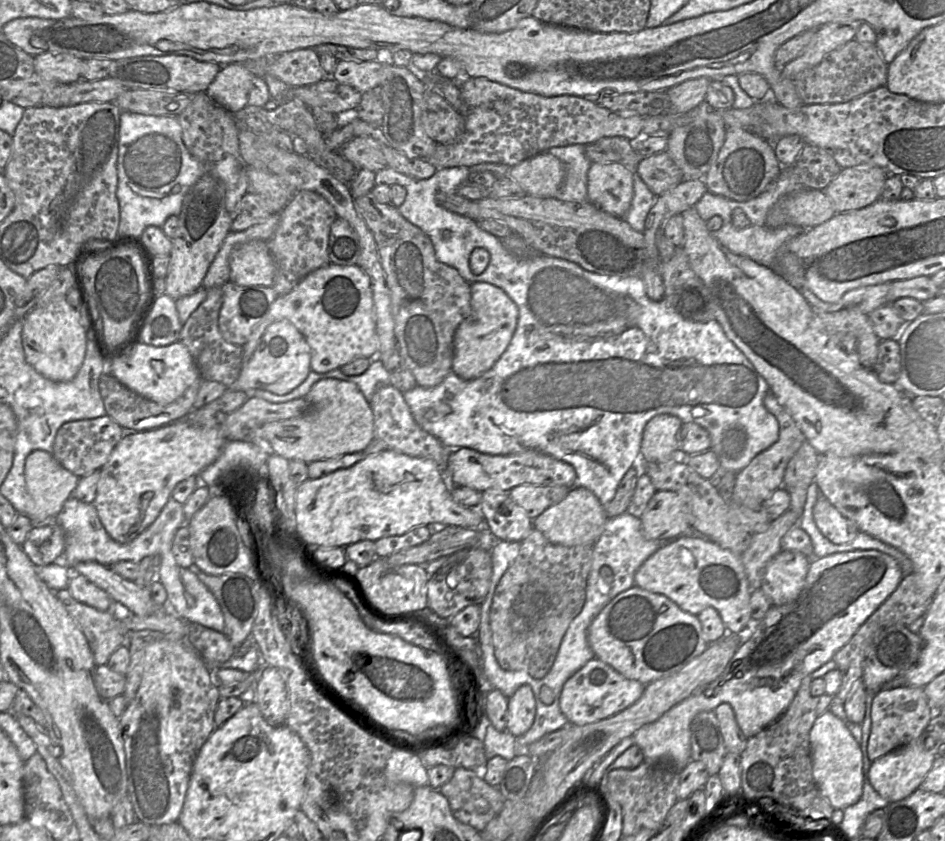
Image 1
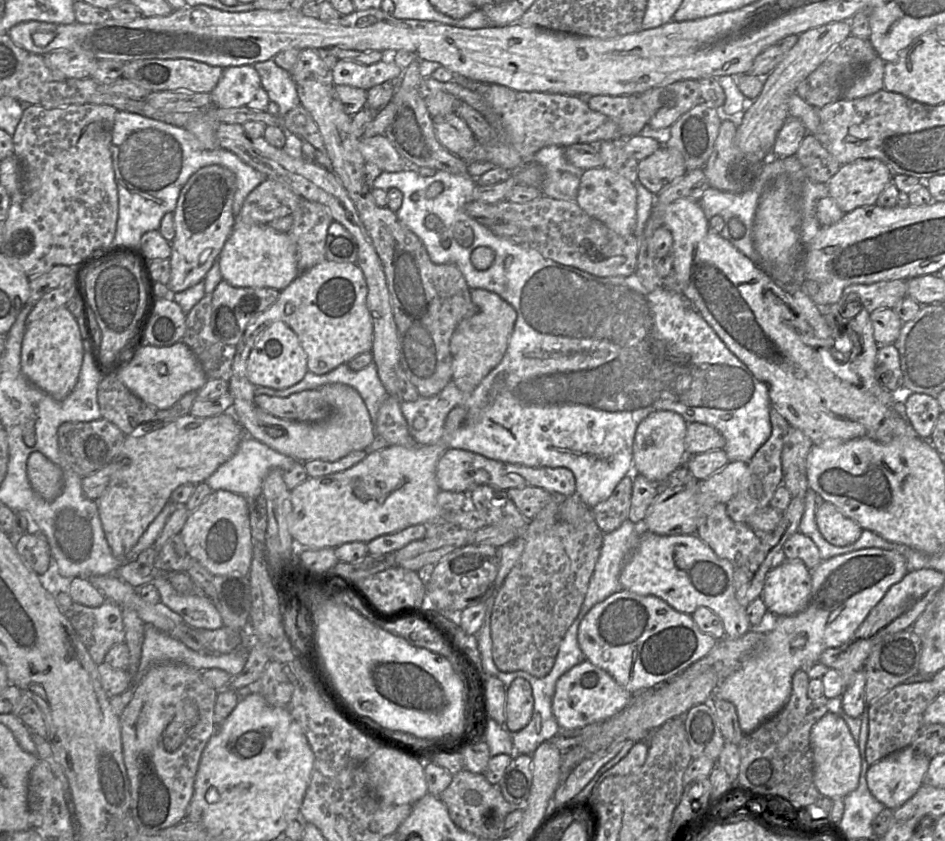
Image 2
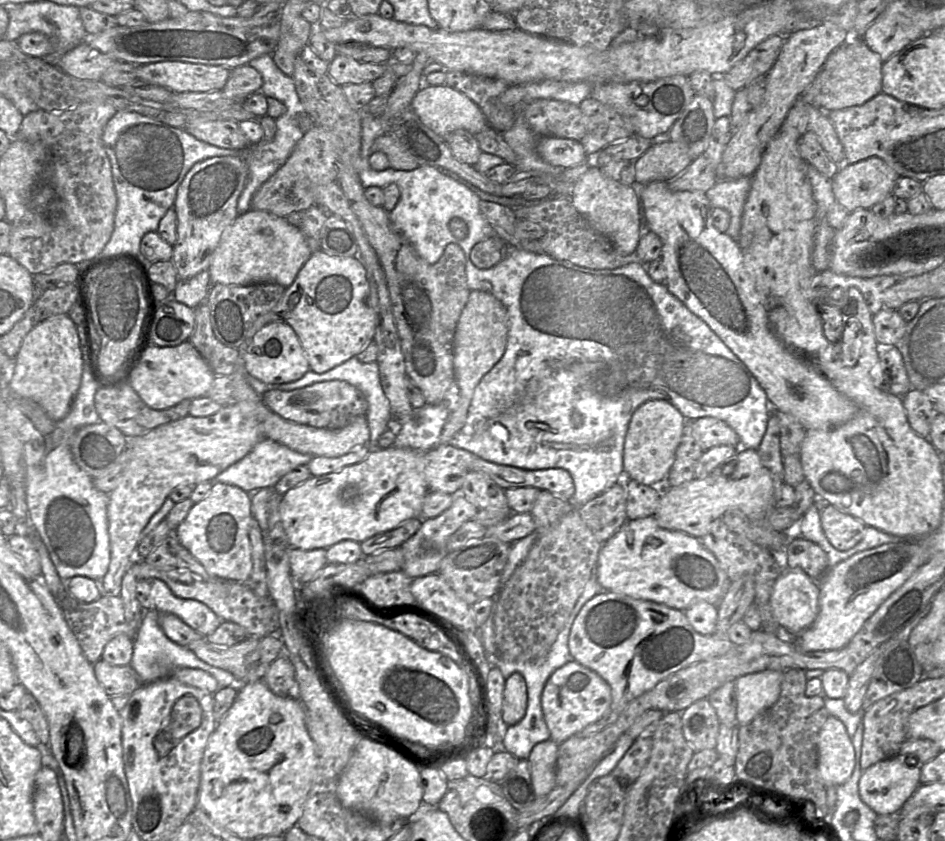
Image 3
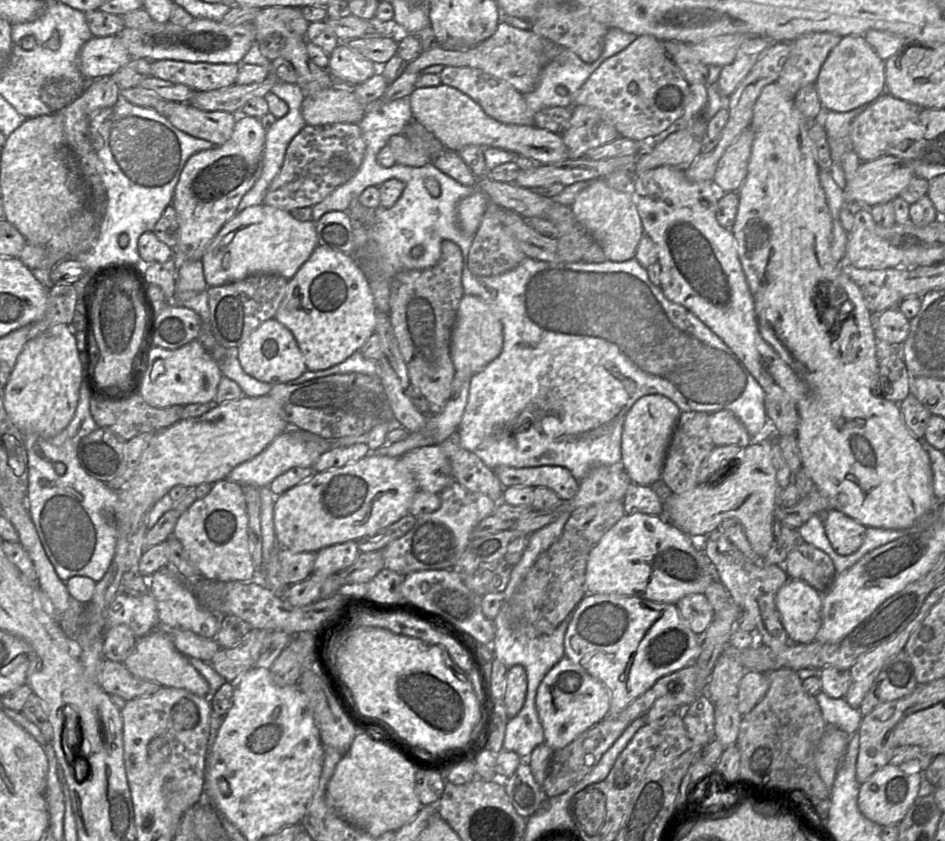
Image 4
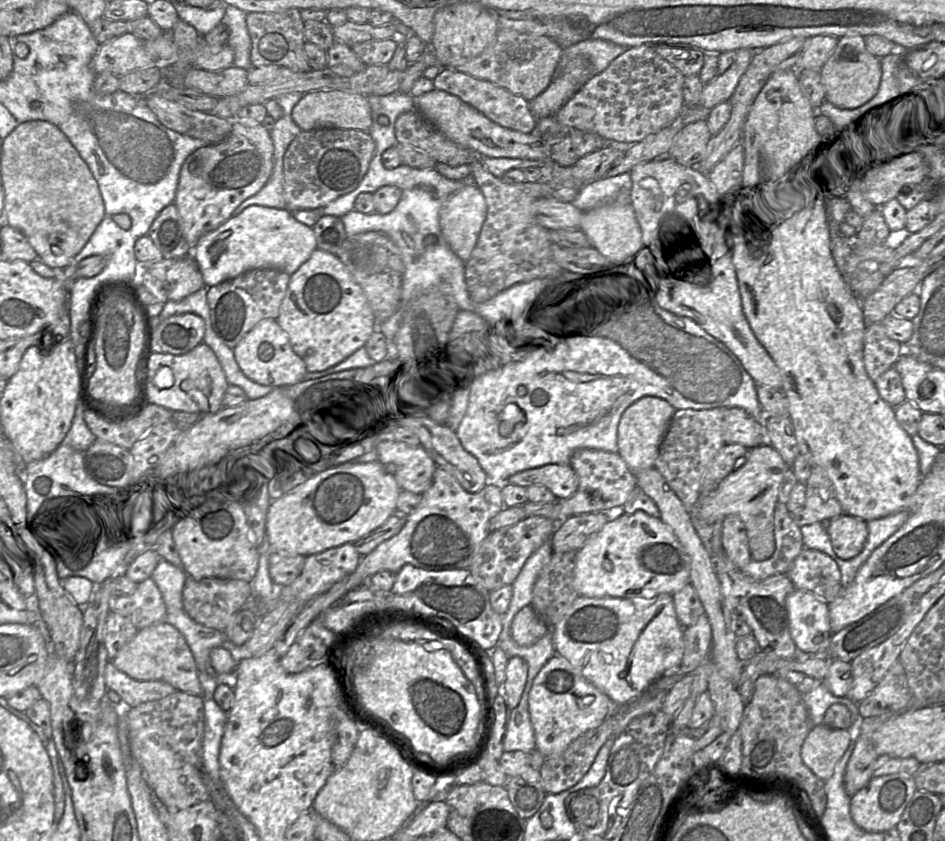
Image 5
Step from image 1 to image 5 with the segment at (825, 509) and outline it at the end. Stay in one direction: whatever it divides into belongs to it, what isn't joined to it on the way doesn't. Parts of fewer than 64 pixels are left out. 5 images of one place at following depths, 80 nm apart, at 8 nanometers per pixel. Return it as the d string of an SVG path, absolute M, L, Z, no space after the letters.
M846 513L831 519L826 530L834 552L844 560L857 556L868 537L867 521Z

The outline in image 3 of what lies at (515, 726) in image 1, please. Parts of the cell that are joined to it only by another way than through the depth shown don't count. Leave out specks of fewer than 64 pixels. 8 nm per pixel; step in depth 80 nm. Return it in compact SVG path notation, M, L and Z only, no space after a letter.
M514 672L506 679L503 693L501 715L507 726L515 725L523 719L527 702L526 681L520 673Z

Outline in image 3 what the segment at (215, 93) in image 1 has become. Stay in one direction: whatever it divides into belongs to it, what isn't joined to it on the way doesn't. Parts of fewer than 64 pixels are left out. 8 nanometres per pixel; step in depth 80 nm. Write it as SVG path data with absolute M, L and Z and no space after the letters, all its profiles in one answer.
M249 64L232 68L226 85L222 89L227 98L242 102L261 90L262 75Z

